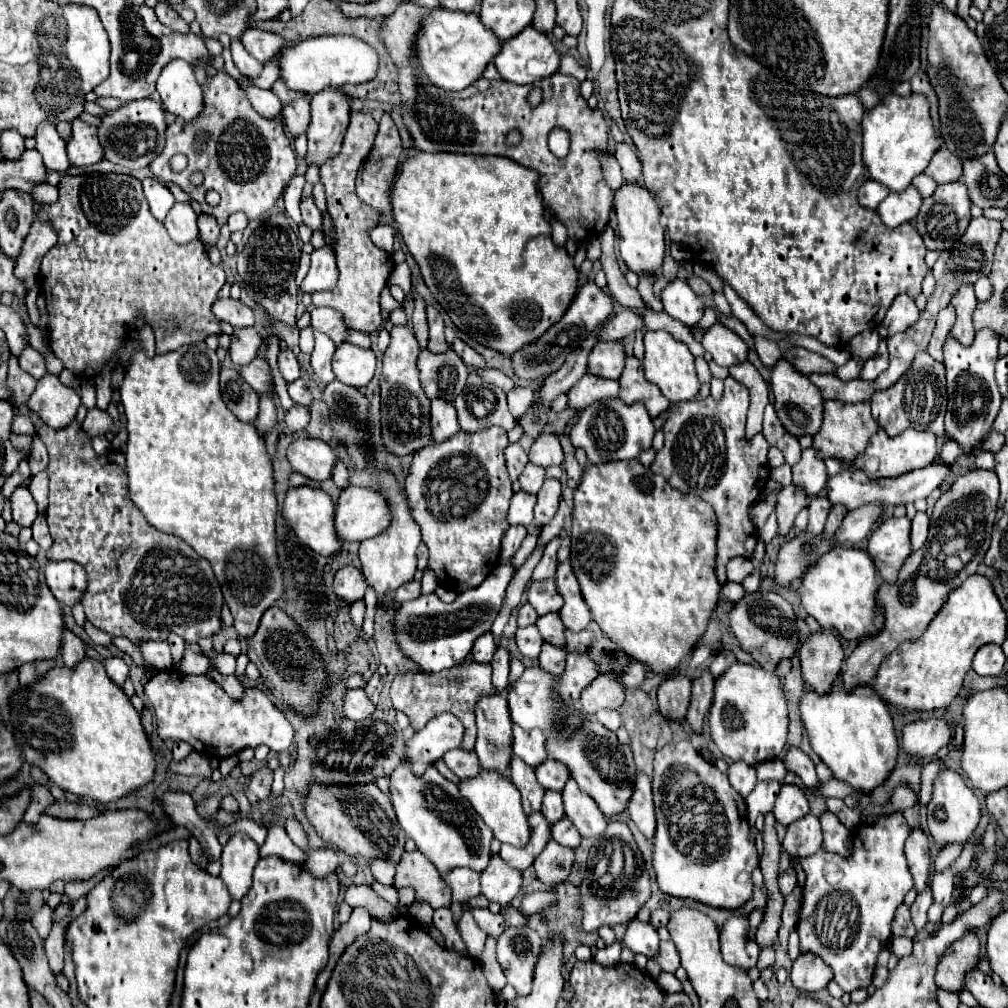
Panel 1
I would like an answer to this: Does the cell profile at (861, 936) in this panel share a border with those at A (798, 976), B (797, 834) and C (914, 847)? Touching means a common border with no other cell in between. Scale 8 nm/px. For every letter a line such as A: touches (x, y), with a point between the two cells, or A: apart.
A: touches (822, 960)
B: touches (809, 855)
C: touches (907, 860)

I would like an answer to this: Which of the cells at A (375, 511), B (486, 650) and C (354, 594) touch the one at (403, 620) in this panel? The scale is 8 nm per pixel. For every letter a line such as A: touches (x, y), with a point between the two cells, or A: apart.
A: apart
B: touches (478, 638)
C: apart

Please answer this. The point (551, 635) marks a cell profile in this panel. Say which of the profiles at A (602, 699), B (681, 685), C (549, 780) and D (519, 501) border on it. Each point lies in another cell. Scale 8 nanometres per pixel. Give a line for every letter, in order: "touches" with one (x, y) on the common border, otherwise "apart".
A: apart
B: apart
C: apart
D: apart

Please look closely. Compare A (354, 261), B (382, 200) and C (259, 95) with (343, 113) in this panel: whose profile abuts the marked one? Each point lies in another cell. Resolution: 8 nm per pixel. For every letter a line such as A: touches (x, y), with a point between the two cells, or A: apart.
A: touches (342, 141)
B: apart
C: apart

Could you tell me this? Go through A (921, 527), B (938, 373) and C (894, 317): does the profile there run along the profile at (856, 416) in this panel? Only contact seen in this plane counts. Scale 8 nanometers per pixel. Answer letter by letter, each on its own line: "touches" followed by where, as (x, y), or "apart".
A: apart
B: touches (871, 415)
C: apart

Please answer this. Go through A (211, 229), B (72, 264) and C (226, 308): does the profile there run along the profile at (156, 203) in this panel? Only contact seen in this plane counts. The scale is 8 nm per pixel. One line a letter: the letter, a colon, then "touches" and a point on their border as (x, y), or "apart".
A: apart
B: touches (149, 204)
C: apart

